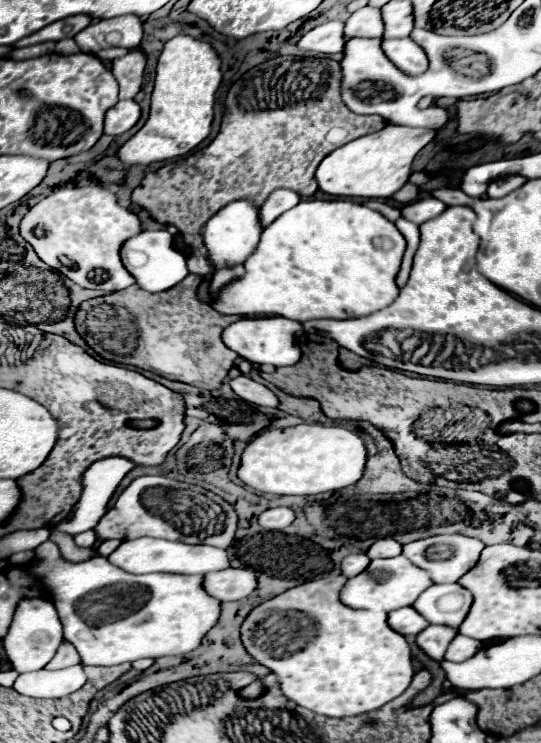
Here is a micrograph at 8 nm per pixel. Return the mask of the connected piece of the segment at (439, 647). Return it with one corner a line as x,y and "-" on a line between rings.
428,626
418,634
418,646
436,662
444,660
444,650
452,642
452,638
458,634
458,628
452,630
452,626

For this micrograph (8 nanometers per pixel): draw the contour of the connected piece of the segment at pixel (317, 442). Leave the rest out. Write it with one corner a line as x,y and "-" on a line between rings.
300,424
300,452
280,452
280,430
268,430
256,436
242,454
238,478
268,494
320,494
356,484
366,466
364,440
342,428
324,424

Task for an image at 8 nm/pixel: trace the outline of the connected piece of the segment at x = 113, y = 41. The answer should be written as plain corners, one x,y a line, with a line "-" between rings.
120,16
112,20
96,20
74,36
76,44
86,54
96,54
104,48
120,46
126,50
138,48
142,40
142,22
138,16

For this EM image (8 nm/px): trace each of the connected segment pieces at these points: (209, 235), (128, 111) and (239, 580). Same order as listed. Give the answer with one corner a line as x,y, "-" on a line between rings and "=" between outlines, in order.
230,202
226,208
222,208
218,214
214,214
208,224
204,226
204,244
210,252
210,260
214,268
224,268
224,266
234,266
234,264
244,264
244,260
252,254
260,240
262,228
258,220
258,206
252,202
=
120,100
106,112
104,134
118,136
128,132
140,120
140,106
134,100
=
226,568
212,574
206,574
204,588
214,598
226,600
244,600
256,590
256,572
252,568

